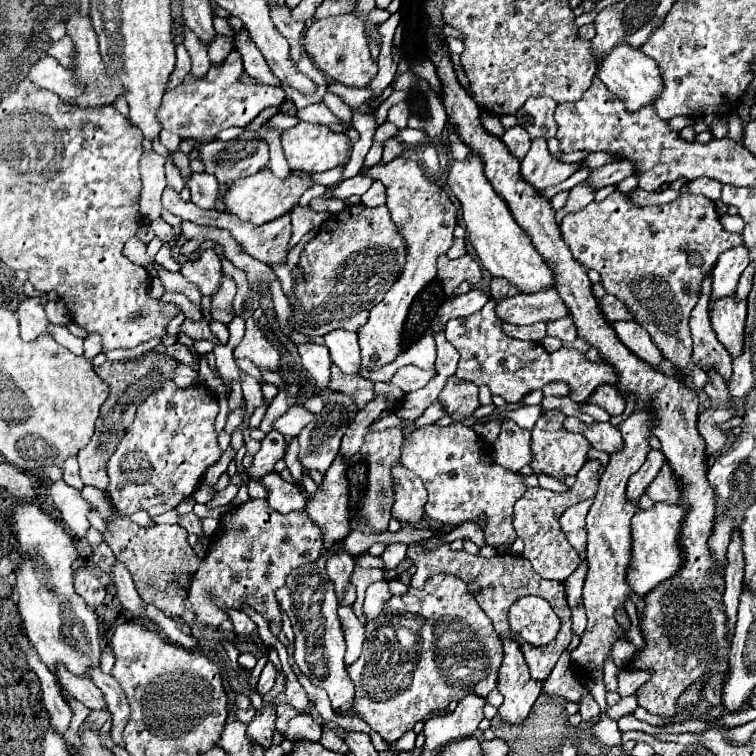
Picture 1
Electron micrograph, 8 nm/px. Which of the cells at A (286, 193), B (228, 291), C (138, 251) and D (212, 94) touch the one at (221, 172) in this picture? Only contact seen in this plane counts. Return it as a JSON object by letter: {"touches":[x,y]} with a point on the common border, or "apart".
{"A":{"touches":[249,175]},"B":"apart","C":"apart","D":{"touches":[206,142]}}

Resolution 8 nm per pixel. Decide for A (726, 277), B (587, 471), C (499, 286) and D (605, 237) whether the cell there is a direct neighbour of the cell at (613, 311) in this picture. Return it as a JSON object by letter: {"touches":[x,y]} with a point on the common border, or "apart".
{"A":"apart","B":"apart","C":"apart","D":{"touches":[623,304]}}

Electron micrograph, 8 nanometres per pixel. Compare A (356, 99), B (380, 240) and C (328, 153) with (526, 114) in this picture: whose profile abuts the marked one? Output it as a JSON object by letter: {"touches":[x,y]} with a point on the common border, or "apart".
{"A":"apart","B":"apart","C":"apart"}

